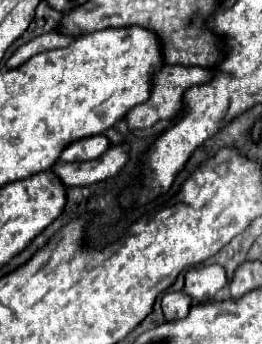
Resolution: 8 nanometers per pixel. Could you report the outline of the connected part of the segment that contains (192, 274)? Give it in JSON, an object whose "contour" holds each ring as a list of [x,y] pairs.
{"contour":[[[210,264],[210,266],[198,266],[198,268],[190,268],[186,272],[186,286],[184,292],[202,302],[202,300],[210,300],[214,298],[214,294],[224,288],[228,282],[226,278],[226,270],[220,264]]]}

